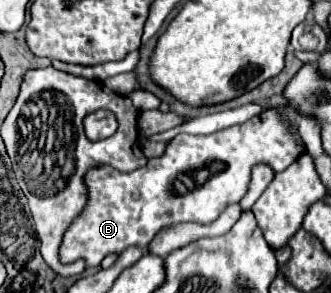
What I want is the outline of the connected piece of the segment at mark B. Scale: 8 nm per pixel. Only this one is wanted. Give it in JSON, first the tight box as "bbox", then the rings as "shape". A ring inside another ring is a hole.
{"bbox":[61,105,305,267],"shape":[[[277,105],[241,125],[209,135],[179,133],[161,157],[149,159],[145,167],[133,173],[121,173],[111,167],[91,169],[85,177],[89,203],[63,237],[61,261],[85,259],[87,267],[95,267],[105,255],[121,253],[131,245],[147,249],[149,241],[165,225],[183,221],[211,223],[229,205],[239,203],[247,195],[255,165],[263,163],[273,171],[285,171],[303,153],[305,145],[299,135],[297,111],[289,105]],[[201,169],[205,169],[205,183],[197,185],[193,173]]]}

